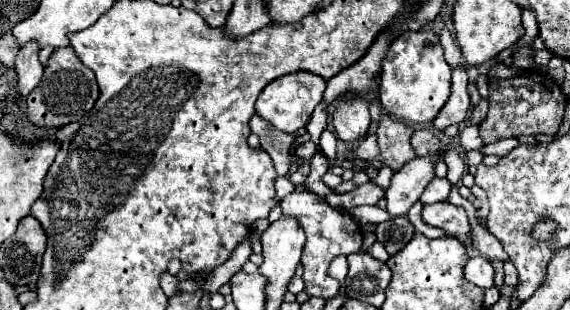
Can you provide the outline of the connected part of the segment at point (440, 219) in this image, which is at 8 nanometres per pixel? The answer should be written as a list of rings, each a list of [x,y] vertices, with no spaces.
[[[441,201],[441,203],[431,203],[431,205],[423,205],[421,217],[427,225],[431,227],[441,227],[445,229],[449,235],[461,239],[461,243],[469,245],[469,219],[463,207],[451,205],[449,201]]]

